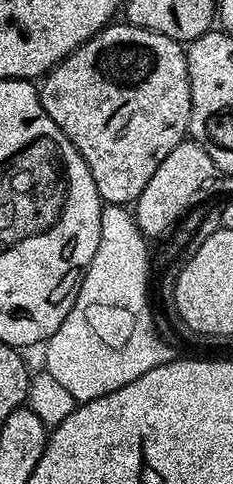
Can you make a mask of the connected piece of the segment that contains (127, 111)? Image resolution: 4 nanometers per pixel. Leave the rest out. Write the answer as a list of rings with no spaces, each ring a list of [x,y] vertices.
[[[110,23],[101,33],[95,33],[88,41],[81,43],[70,56],[57,63],[49,73],[45,73],[39,82],[38,92],[46,116],[54,119],[54,123],[58,123],[62,135],[66,135],[66,139],[70,139],[70,143],[74,143],[78,155],[82,155],[82,159],[94,179],[94,187],[98,187],[101,202],[128,207],[138,199],[138,195],[142,195],[142,187],[146,187],[146,183],[150,183],[150,175],[154,175],[154,171],[158,171],[158,163],[162,163],[162,159],[166,159],[166,155],[170,155],[170,151],[174,151],[174,147],[178,147],[181,141],[185,140],[190,123],[192,100],[188,82],[188,54],[185,46],[166,35],[143,29],[137,25],[116,24]]]

